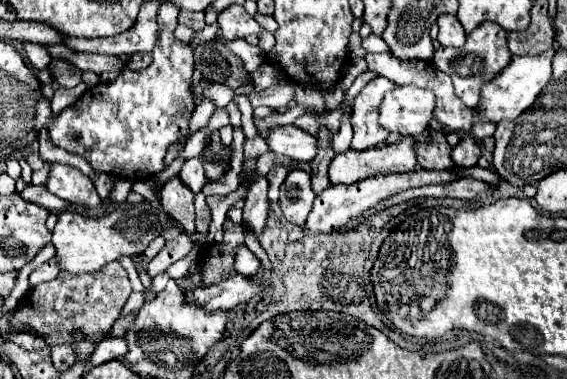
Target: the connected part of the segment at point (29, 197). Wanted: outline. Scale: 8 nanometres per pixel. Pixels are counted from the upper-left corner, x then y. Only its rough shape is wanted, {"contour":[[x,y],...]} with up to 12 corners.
{"contour":[[30,185],[20,191],[24,201],[44,205],[50,211],[70,207],[48,193],[44,185]]}

